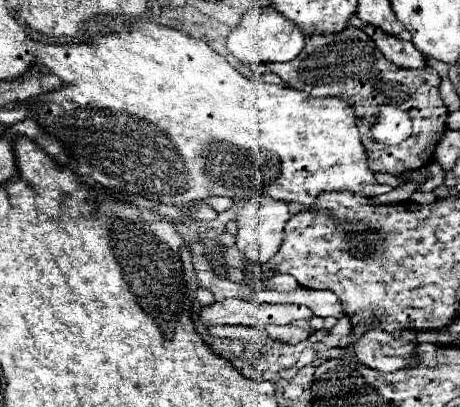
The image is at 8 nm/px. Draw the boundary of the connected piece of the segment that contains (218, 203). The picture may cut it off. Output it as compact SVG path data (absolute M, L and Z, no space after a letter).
M215 196L215 198L209 198L209 200L199 200L199 202L193 202L193 206L197 206L197 204L207 204L207 206L211 206L215 212L225 212L225 210L229 210L235 202L233 202L231 198Z

